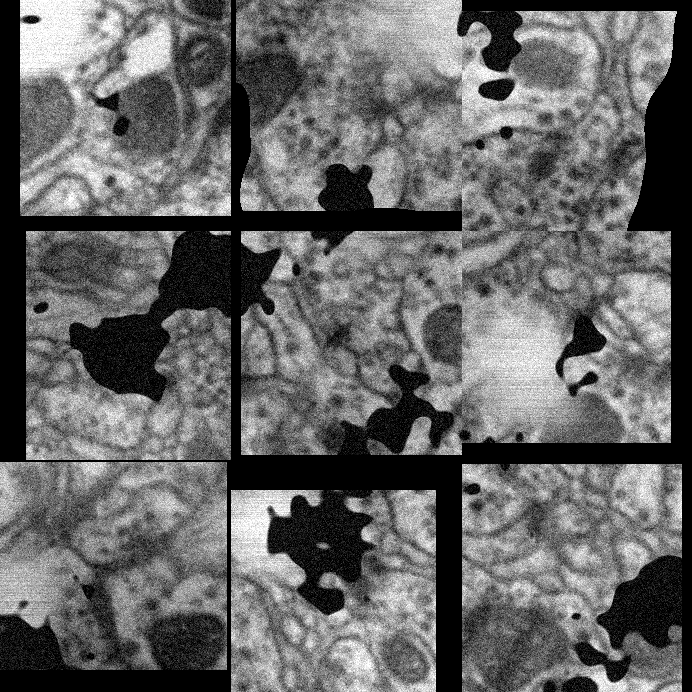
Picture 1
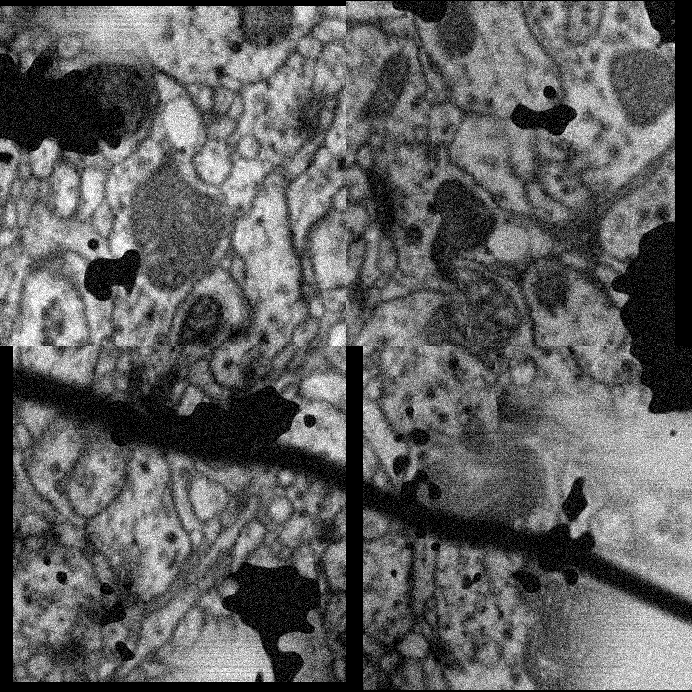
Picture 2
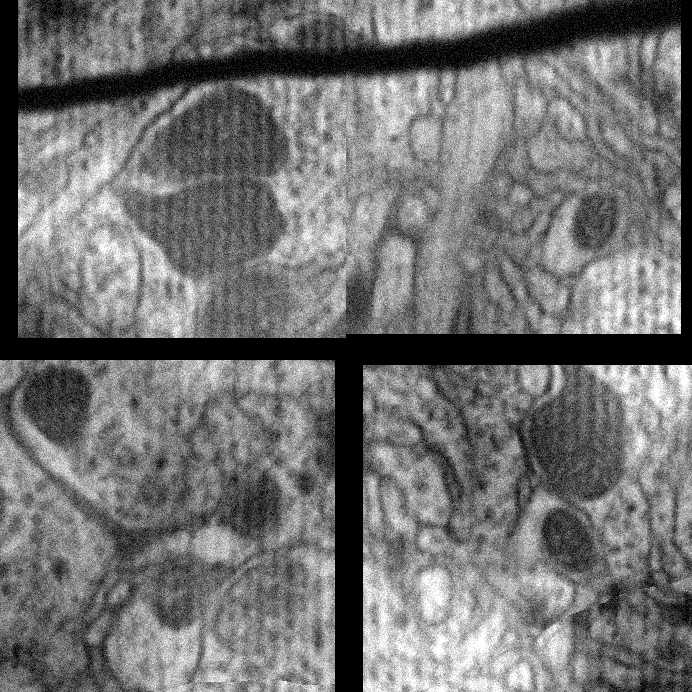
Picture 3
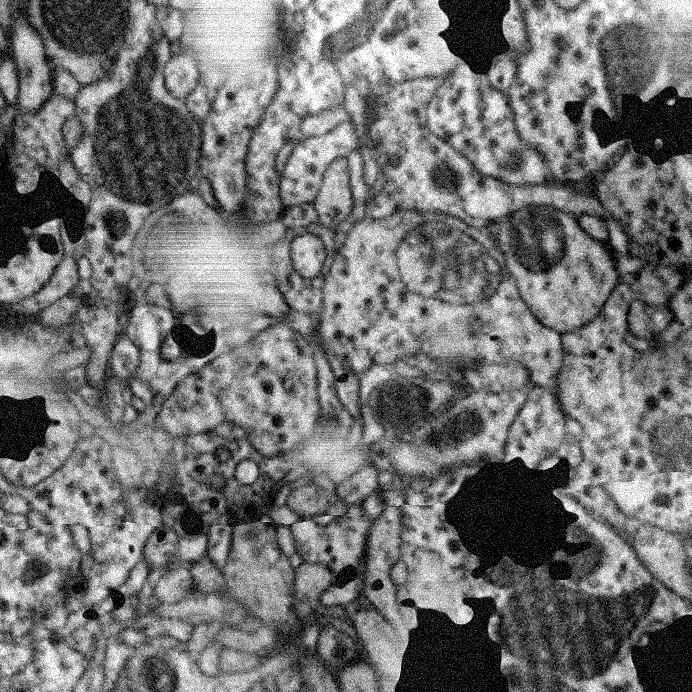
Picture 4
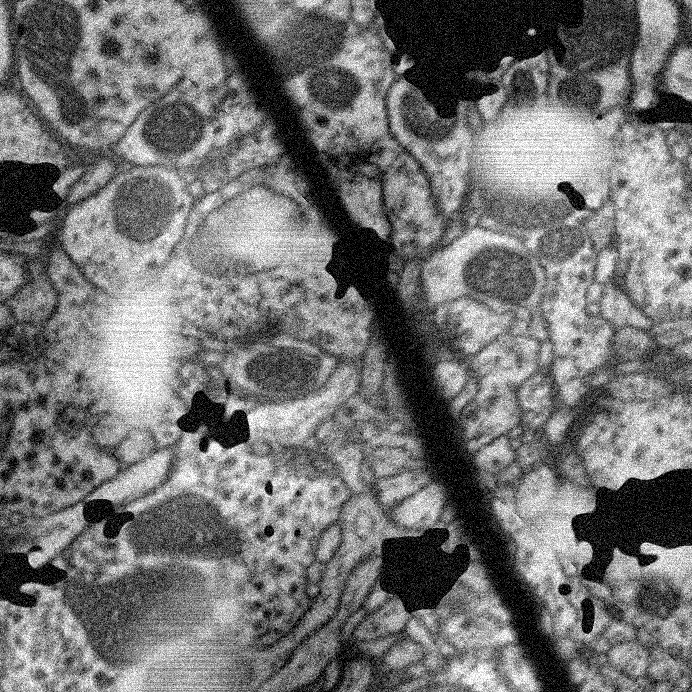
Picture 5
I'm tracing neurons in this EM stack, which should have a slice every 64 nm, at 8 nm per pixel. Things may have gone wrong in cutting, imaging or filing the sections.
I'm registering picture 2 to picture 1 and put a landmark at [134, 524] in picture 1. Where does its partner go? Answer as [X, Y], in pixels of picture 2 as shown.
[554, 180]

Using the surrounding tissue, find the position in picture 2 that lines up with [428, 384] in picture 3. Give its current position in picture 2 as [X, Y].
[318, 155]

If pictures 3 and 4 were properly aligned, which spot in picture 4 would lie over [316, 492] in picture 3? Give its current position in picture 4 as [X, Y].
[386, 170]

